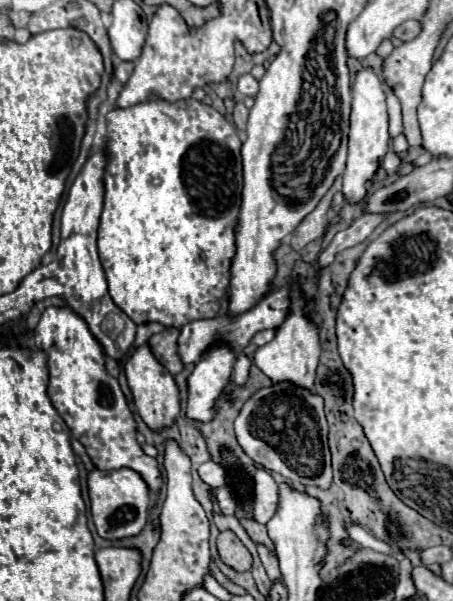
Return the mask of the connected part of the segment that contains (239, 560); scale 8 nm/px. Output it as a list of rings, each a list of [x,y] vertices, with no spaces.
[[[220,532],[218,536],[218,552],[226,566],[236,572],[246,572],[252,568],[252,556],[246,546],[236,538],[234,532]]]

